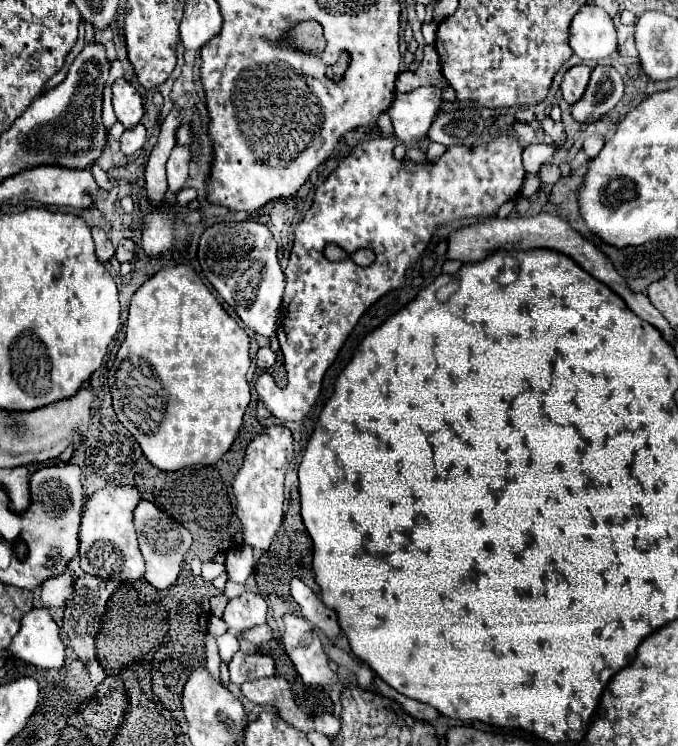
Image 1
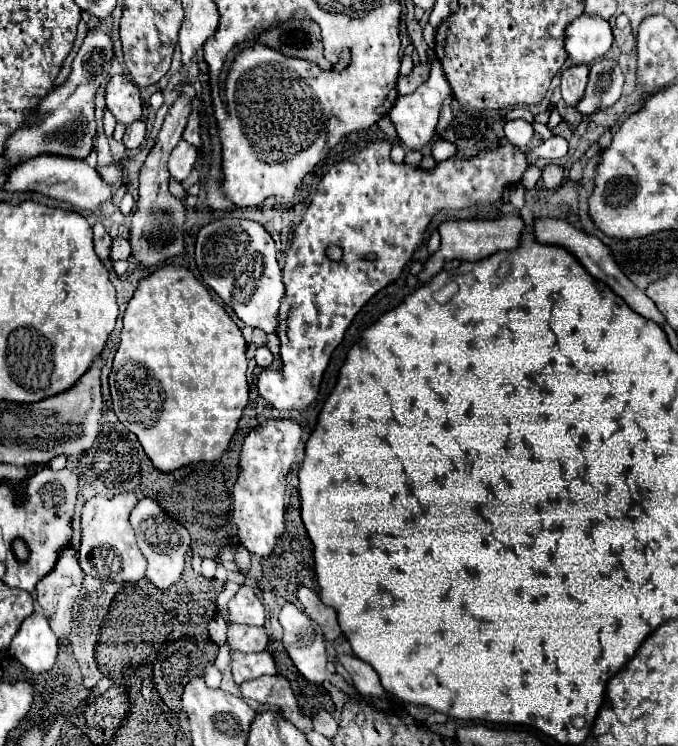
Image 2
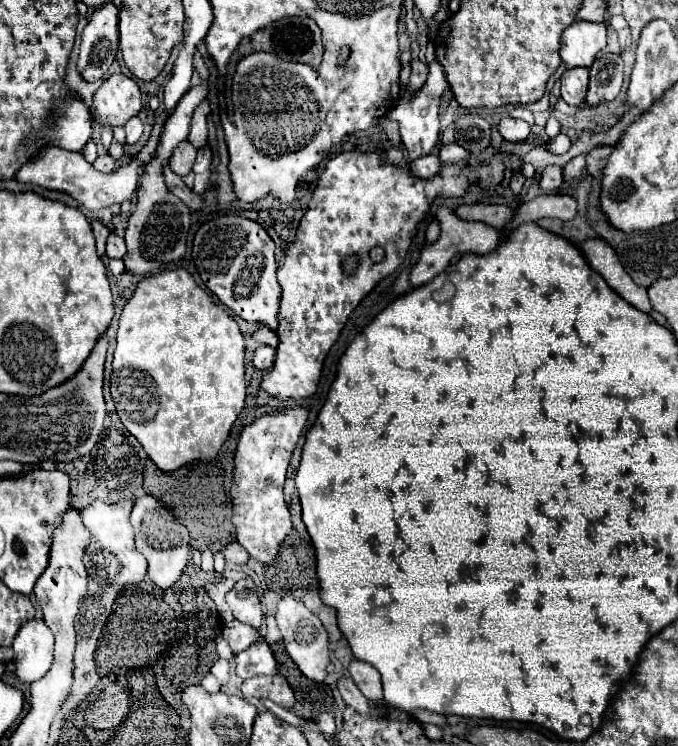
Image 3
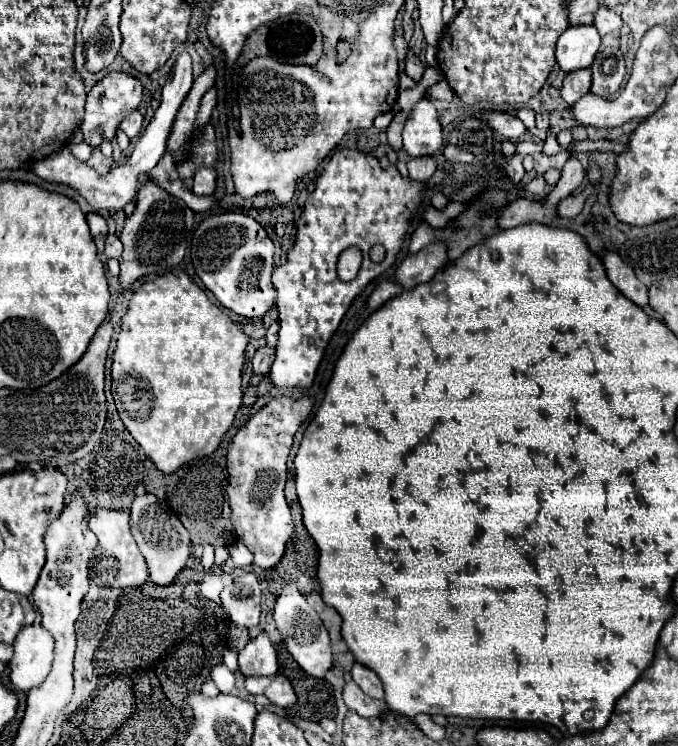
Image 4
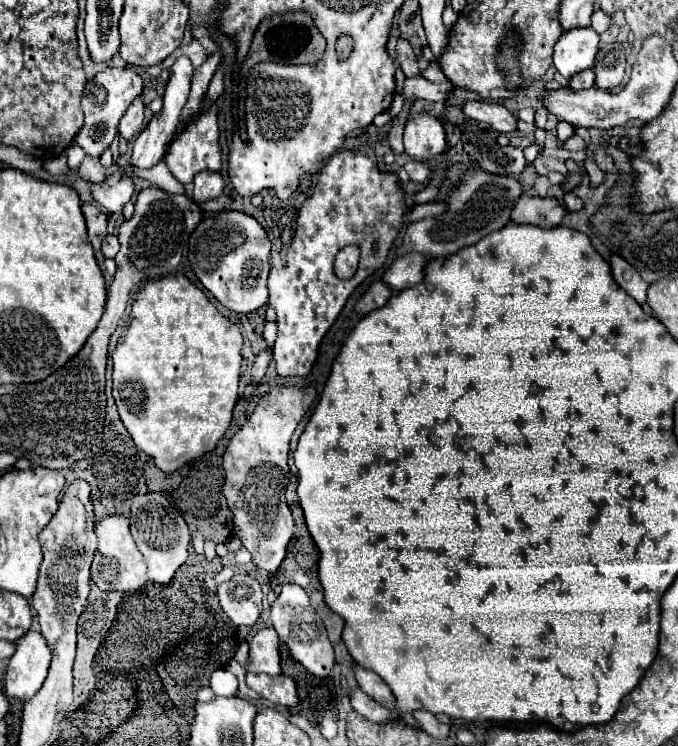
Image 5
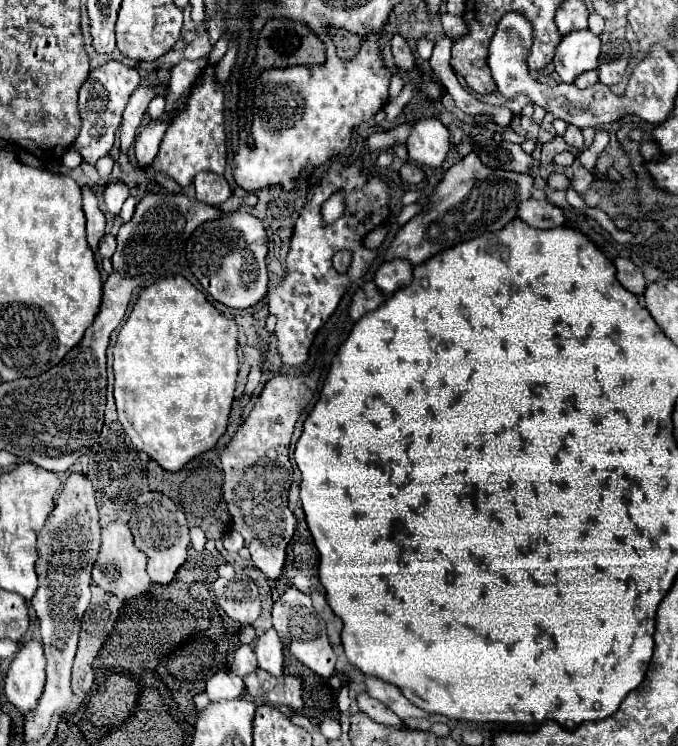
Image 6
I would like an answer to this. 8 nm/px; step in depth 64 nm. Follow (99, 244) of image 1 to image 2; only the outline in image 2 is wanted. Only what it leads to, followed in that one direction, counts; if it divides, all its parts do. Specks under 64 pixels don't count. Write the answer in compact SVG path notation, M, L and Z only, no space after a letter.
M96 224L94 226L94 248L96 248L96 254L100 256L100 260L108 258L108 254L110 254L110 242L112 242L112 238L104 230L104 226Z

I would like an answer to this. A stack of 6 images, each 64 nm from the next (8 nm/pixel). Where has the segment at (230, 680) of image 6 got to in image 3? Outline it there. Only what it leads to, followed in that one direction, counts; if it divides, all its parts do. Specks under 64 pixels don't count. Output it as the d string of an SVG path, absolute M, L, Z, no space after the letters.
M218 660L218 662L214 662L214 666L212 666L212 674L218 678L218 682L224 686L224 684L228 684L228 680L230 680L230 664L226 662L226 660Z

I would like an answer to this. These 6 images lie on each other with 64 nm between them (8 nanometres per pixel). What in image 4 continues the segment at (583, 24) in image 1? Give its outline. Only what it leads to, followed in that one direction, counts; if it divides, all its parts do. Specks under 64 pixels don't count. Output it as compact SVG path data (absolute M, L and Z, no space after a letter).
M570 26L556 44L556 62L564 74L590 68L600 48L600 34L594 26Z

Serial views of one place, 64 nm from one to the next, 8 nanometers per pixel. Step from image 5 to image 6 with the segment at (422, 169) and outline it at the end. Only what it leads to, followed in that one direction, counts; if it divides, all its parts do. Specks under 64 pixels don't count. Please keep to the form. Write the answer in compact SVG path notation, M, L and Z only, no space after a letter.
M406 162L406 164L402 166L402 170L400 170L400 180L402 180L402 182L408 182L408 184L418 184L422 178L424 178L422 168L412 166L410 162Z

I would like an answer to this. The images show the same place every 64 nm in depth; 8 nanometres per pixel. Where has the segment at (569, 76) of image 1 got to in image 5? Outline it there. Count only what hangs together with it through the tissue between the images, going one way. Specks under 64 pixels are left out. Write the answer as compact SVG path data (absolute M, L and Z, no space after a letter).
M584 70L576 76L570 78L568 86L572 86L574 90L584 90L584 88L592 88L594 86L594 70Z

